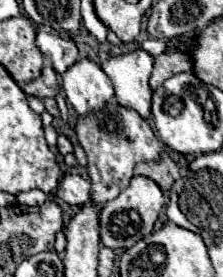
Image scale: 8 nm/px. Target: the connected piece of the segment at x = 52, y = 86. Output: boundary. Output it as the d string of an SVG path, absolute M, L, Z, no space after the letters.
M43 67L41 75L35 81L23 85L23 91L27 95L35 95L39 99L43 99L43 97L55 97L57 91L59 91L57 73L53 71L53 67Z

